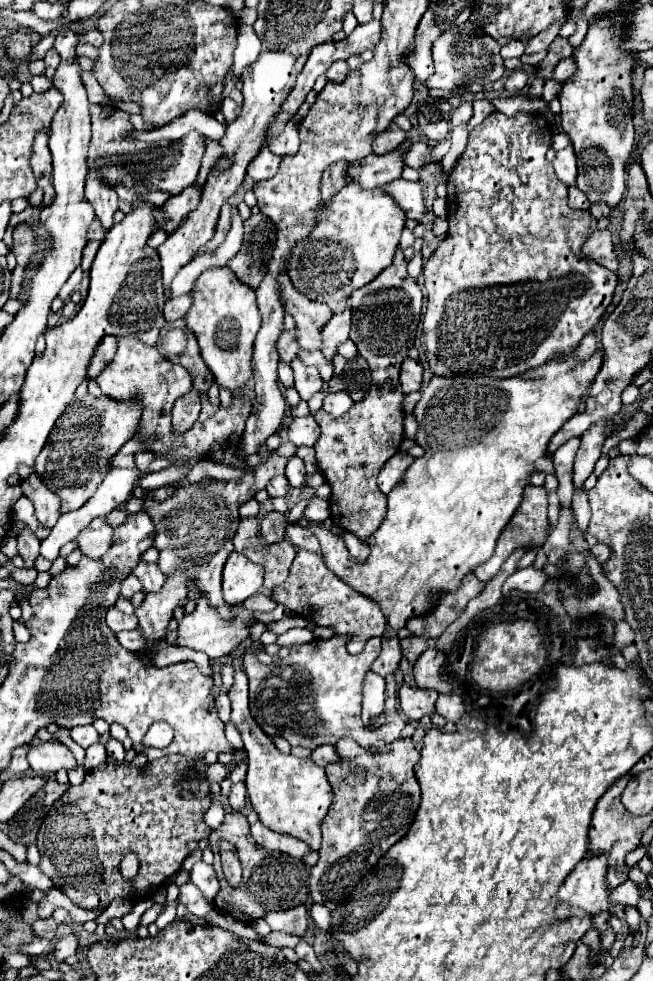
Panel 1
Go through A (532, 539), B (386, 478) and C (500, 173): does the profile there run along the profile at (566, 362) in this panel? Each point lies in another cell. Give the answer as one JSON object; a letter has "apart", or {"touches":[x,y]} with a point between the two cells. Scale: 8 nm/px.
{"A":{"touches":[504,528]},"B":{"touches":[403,477]},"C":{"touches":[505,377]}}

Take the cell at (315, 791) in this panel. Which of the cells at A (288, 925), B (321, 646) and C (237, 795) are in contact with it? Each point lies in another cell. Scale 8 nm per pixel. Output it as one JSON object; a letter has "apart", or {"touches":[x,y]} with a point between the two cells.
{"A":"apart","B":{"touches":[248,704]},"C":{"touches":[245,788]}}

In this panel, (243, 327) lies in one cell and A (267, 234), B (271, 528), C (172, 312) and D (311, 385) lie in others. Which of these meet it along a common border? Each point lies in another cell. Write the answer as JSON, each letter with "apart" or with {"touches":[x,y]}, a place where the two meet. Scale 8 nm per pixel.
{"A":{"touches":[239,279]},"B":"apart","C":{"touches":[191,303]},"D":"apart"}

